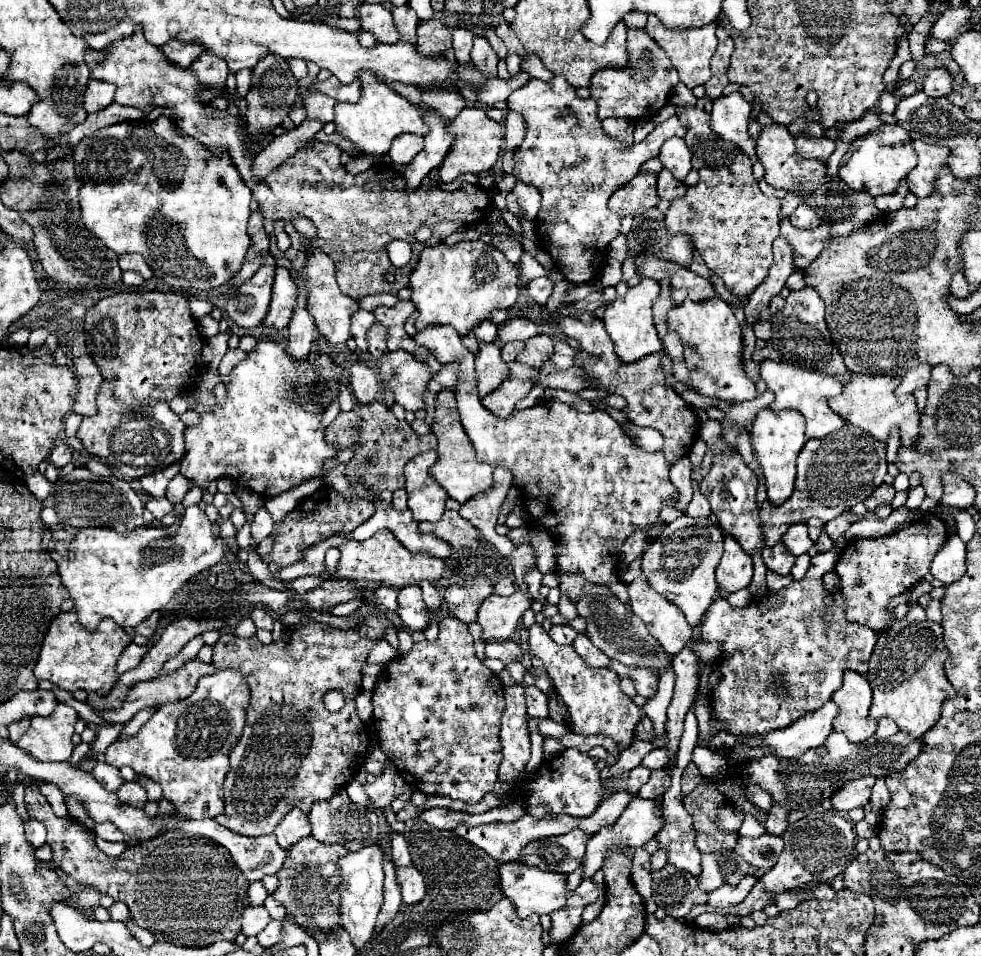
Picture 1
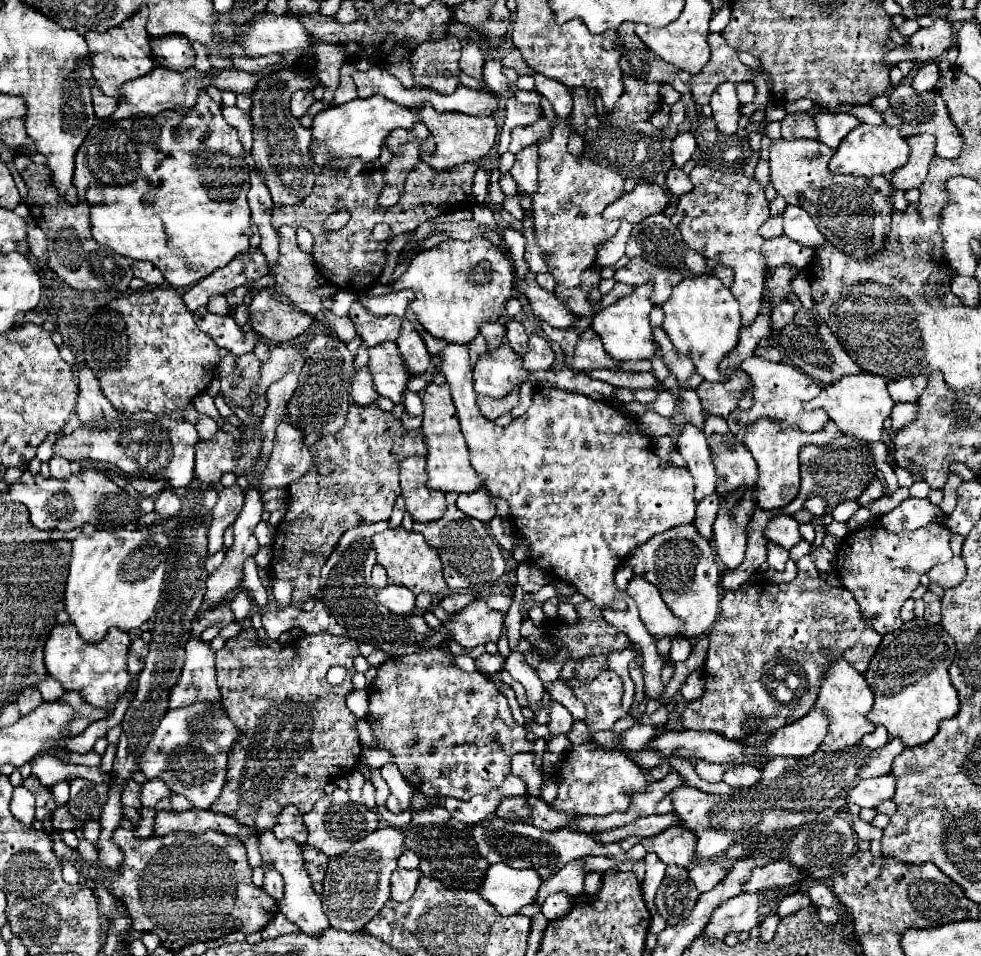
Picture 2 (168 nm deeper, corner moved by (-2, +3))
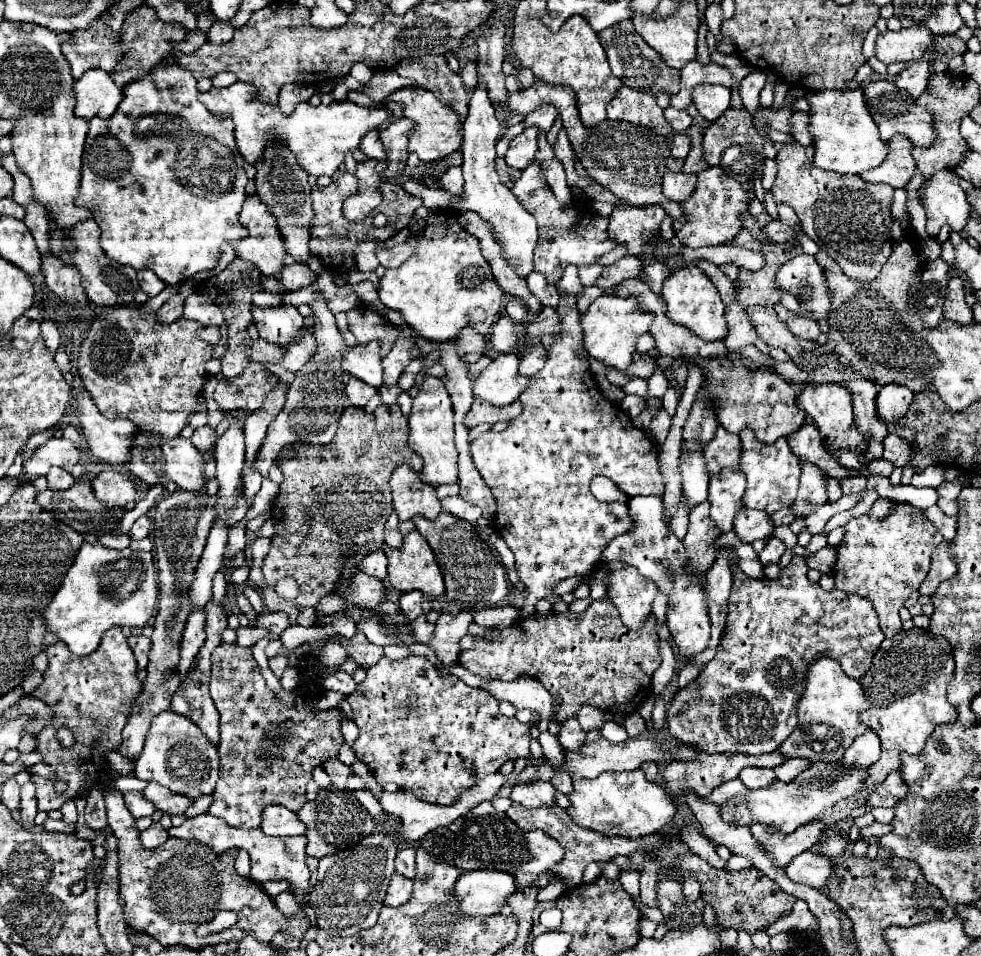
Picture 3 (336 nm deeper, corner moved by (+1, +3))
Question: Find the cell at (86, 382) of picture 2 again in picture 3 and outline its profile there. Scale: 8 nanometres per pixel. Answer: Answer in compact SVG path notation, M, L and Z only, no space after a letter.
M83 391L79 397L77 397L77 403L79 403L79 409L77 409L77 417L81 421L81 433L83 437L87 439L87 445L89 445L89 451L103 463L111 463L111 465L125 465L129 463L129 455L131 455L131 447L133 447L133 437L139 433L137 425L129 419L107 419L99 413L99 409L95 407L93 399L89 397L87 391Z

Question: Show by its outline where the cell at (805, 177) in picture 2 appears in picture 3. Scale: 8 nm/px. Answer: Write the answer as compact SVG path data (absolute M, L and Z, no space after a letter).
M791 143L785 145L779 155L777 155L777 179L773 183L773 199L775 203L785 203L789 205L799 221L801 221L801 229L805 231L805 235L809 235L819 247L823 247L823 251L827 255L831 255L833 259L837 259L839 267L845 271L845 275L849 275L851 279L857 281L873 281L881 267L885 265L885 261L891 255L891 203L893 203L893 187L889 185L871 185L865 183L859 175L841 175L841 173L831 173L831 171L823 171L819 167L815 167L813 163L813 147L803 147L799 143Z

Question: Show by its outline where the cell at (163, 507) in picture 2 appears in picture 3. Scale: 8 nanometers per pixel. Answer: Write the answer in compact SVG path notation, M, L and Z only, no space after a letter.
M141 515L141 517L133 523L133 527L131 527L131 531L129 531L129 537L131 537L131 539L145 539L147 533L149 533L149 529L151 529L151 519L149 519L147 515Z

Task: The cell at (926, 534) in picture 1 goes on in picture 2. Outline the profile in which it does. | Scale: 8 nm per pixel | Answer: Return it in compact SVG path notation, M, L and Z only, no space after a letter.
M928 523L916 531L904 531L904 533L888 533L882 527L864 527L858 531L850 531L844 539L842 545L836 553L836 575L842 581L842 585L854 595L856 603L860 605L860 613L864 615L864 621L872 625L872 629L880 631L880 635L892 633L902 625L900 619L900 607L902 603L910 597L910 593L920 585L920 575L928 573L936 563L946 563L952 559L952 549L950 549L950 529L944 527L942 523Z

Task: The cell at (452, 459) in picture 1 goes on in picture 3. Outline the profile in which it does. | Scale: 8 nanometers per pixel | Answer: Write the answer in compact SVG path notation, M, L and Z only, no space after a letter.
M425 377L419 395L413 399L413 411L409 415L409 447L423 459L421 481L433 487L443 483L457 483L457 449L453 441L453 407L451 397L437 377Z

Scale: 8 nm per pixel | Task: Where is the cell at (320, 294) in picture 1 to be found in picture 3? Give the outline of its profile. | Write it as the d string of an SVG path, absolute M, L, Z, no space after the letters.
M249 195L243 203L239 223L249 231L249 237L239 241L239 257L255 263L255 267L271 277L283 269L285 239L281 237L273 215L269 215L259 195Z

